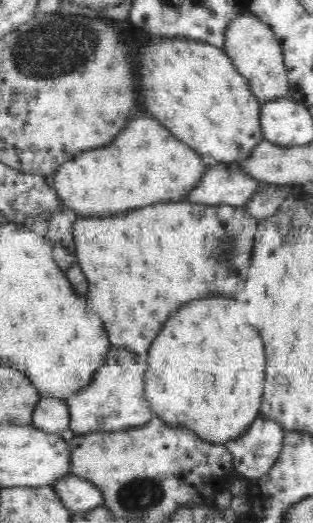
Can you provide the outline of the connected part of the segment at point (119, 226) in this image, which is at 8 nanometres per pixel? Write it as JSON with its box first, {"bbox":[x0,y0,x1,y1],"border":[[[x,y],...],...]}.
{"bbox":[74,201,260,356],"border":[[[179,201],[153,204],[131,210],[127,216],[89,216],[74,222],[75,256],[79,268],[89,282],[91,308],[107,324],[107,336],[112,347],[123,346],[129,352],[144,356],[150,349],[169,314],[189,300],[219,294],[233,296],[247,278],[247,268],[254,250],[260,220],[244,207],[205,205]]]}

